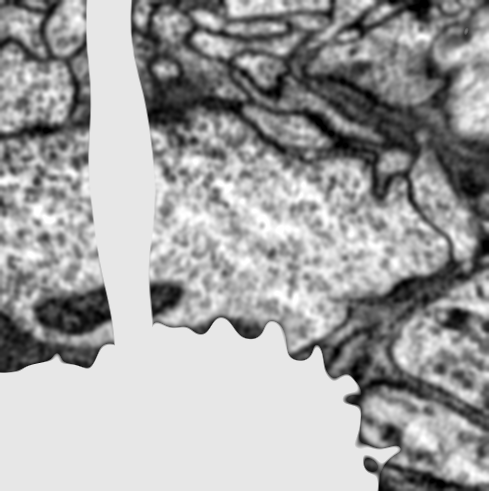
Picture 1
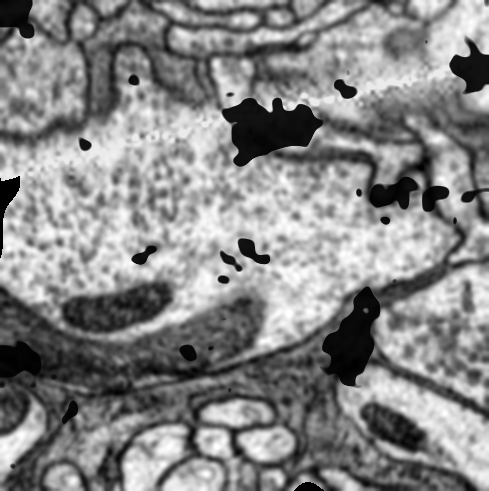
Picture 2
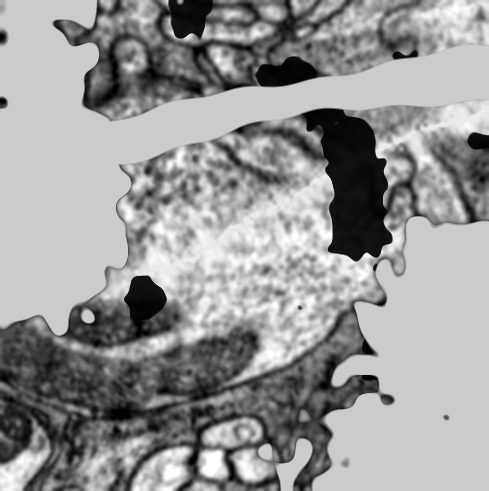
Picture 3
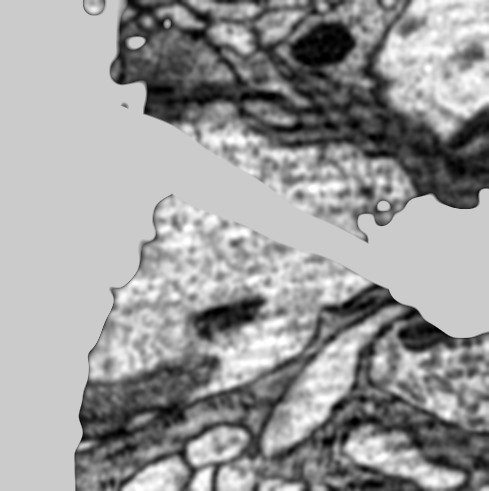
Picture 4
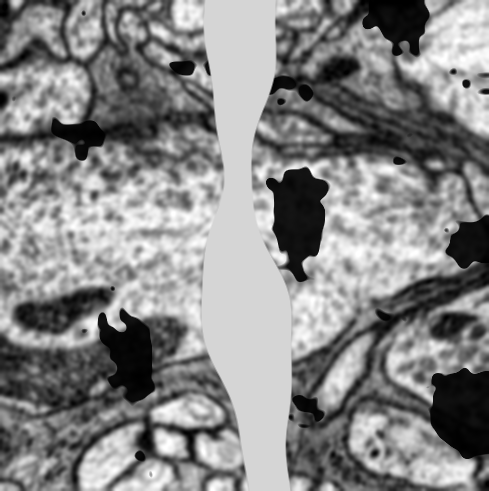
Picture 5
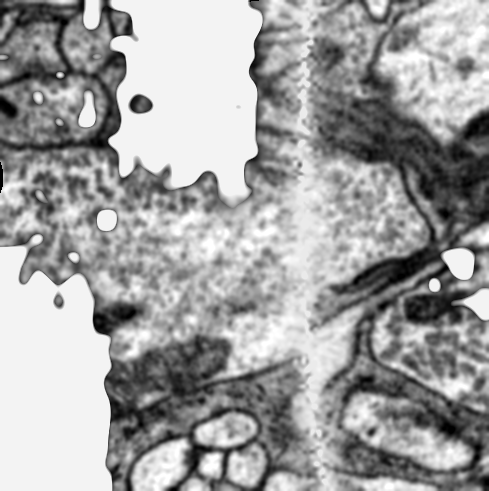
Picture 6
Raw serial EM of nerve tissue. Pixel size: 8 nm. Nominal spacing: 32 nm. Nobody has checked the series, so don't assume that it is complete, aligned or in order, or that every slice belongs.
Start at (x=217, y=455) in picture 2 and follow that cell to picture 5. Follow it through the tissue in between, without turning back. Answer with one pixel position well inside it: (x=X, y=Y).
(x=166, y=443)

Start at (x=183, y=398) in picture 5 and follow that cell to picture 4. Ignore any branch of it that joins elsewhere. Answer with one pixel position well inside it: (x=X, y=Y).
(x=225, y=442)

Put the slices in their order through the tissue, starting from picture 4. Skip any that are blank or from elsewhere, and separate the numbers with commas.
4, 6, 5, 1, 3, 2

